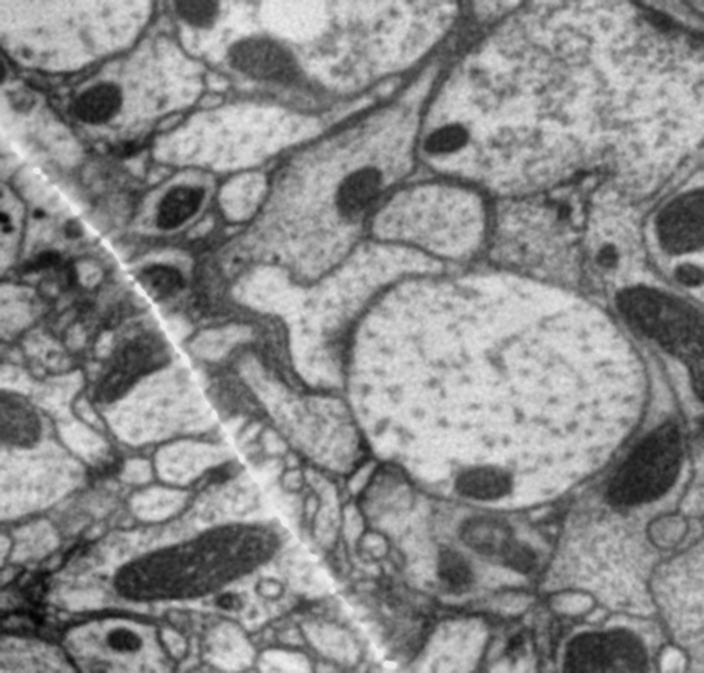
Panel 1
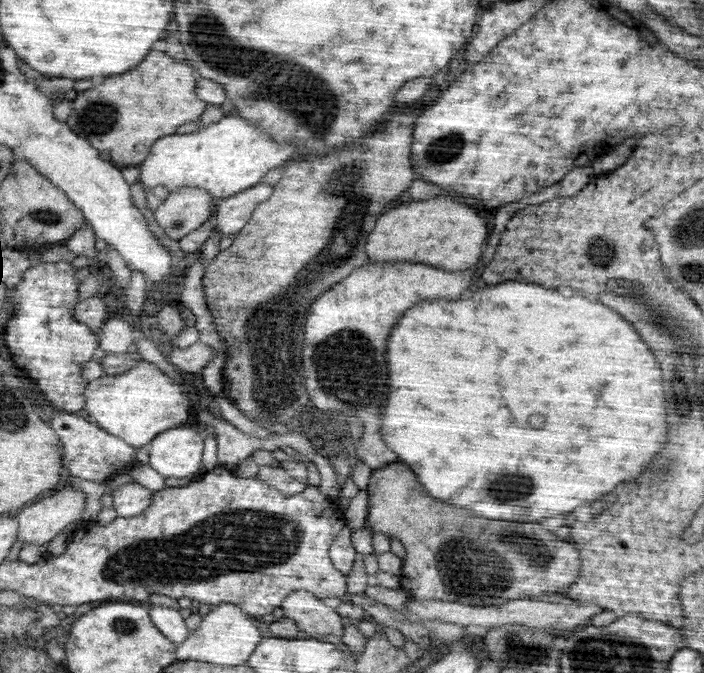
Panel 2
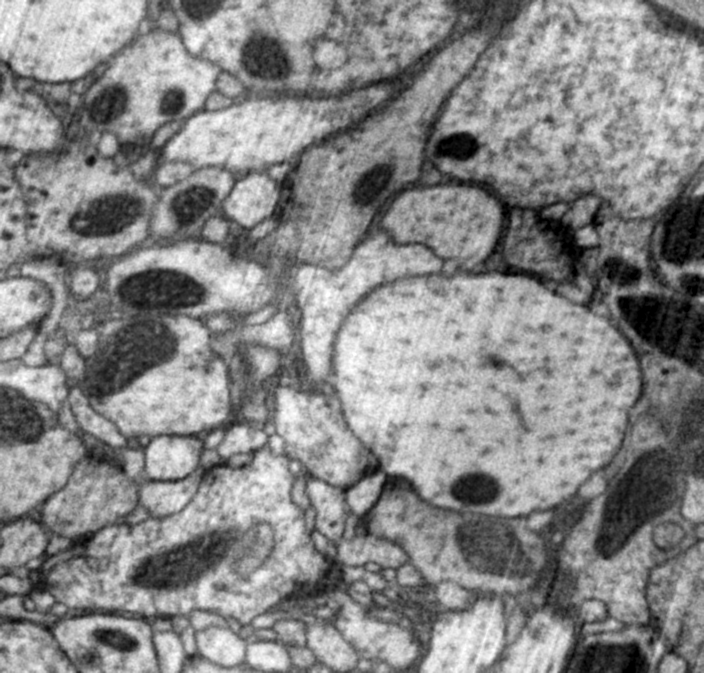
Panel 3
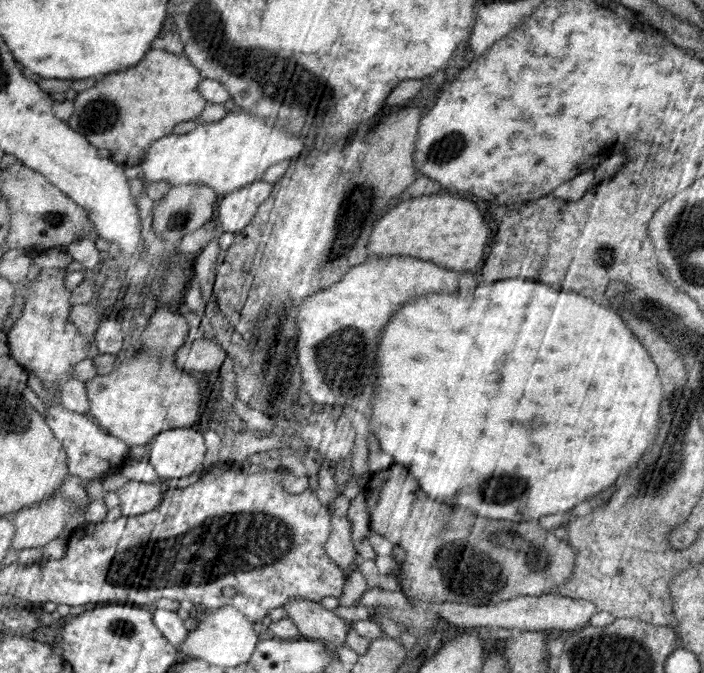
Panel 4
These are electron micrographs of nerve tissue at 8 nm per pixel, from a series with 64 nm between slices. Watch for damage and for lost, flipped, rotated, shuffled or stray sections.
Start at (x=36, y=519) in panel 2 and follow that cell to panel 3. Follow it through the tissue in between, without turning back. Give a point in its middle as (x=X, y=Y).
(x=23, y=540)

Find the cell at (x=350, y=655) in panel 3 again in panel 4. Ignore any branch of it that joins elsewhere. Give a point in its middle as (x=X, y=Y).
(x=314, y=623)

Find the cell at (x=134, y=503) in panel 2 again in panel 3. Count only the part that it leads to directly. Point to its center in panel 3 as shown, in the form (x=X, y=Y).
(x=161, y=499)

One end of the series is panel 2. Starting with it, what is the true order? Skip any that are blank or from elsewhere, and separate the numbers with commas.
2, 4, 1, 3

